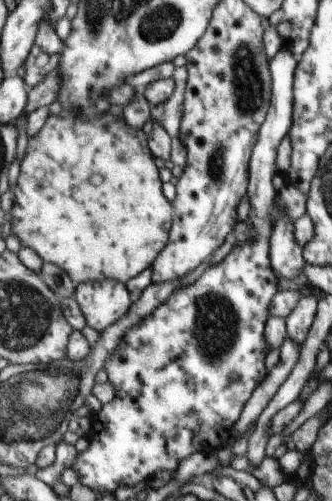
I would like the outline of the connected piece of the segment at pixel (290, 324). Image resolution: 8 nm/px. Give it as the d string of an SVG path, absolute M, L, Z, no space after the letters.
M302 292L296 307L284 318L286 324L286 338L297 346L301 346L307 336L316 313L315 298L306 292Z

